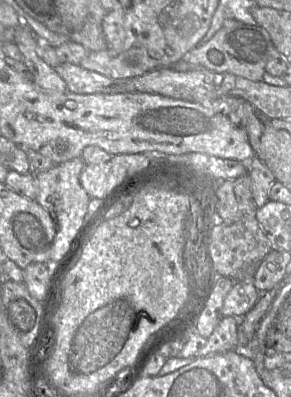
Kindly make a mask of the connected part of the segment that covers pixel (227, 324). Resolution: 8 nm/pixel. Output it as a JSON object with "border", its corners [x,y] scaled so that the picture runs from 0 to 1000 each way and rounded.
{"border":[[[759,796],[759,804],[729,841],[708,854],[698,877],[677,884],[670,907],[715,894],[770,889],[804,882],[818,869],[814,829],[821,801]]]}

